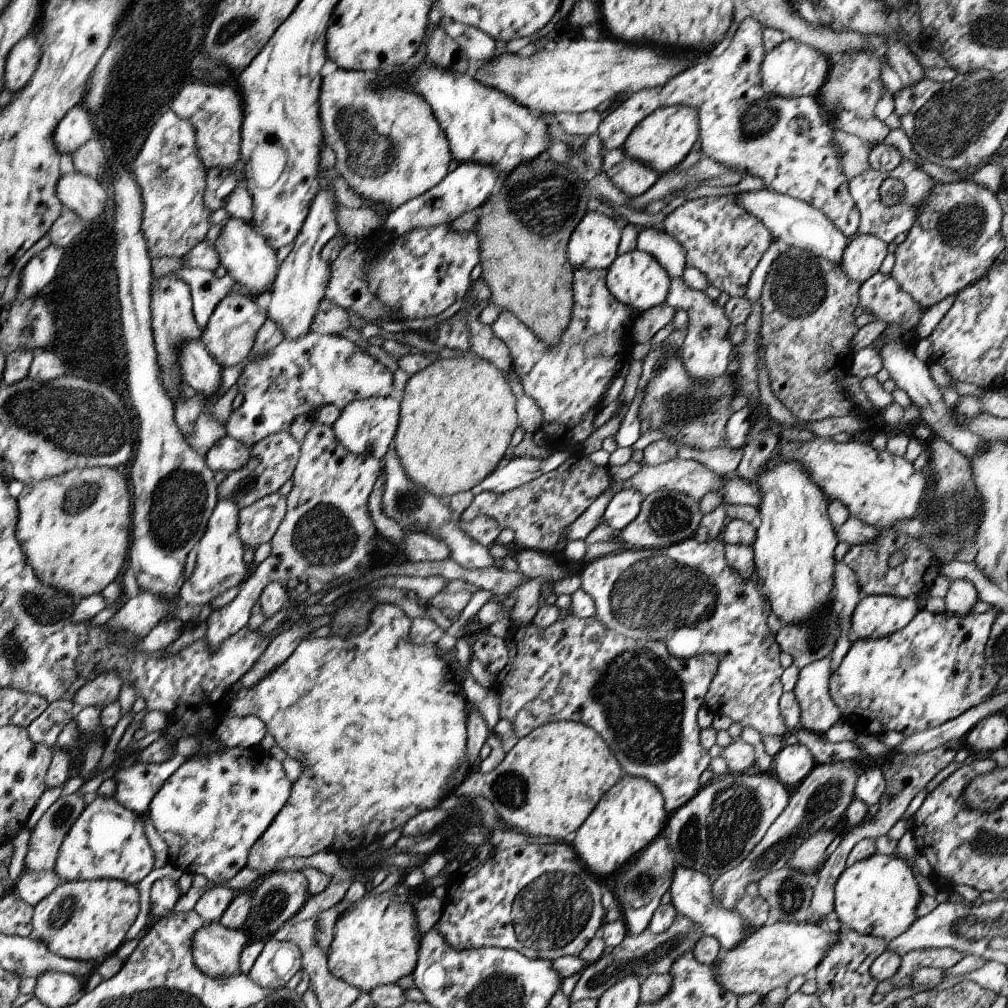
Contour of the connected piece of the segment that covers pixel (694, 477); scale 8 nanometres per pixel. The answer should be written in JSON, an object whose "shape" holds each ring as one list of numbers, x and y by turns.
{"shape":[[676,457,674,460,665,462,660,466,653,467,643,464,642,470,629,480,626,480,625,482,612,482,615,486,611,489,611,498,618,491,624,489,637,490,642,496,644,496,644,498,653,492,662,489,670,489,671,491,683,492,691,499,700,502,709,492,718,492,722,496,723,487,725,486,725,482,723,481,724,478,724,475,718,475,716,472,706,467,704,463,693,459,682,459]]}

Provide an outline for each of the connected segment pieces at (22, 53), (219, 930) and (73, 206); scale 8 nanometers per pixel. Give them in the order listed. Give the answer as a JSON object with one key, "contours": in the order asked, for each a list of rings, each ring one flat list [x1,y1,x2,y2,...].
{"contours":[[[26,35,12,48,7,58,5,83,5,88,11,93,22,91,35,74,41,57,40,43]],[[218,921,196,931,194,959,199,969,211,977,240,975,239,958,250,938,244,928,226,929]],[[78,171,59,178,58,197,63,206,76,213,83,222,94,222,106,210,106,200,111,193,95,178]]]}

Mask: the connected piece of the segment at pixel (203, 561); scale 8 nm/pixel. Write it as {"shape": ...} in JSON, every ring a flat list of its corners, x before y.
{"shape":[[220,499,211,516,211,522,208,523,206,534,196,547,197,561,194,570,190,578,184,581,183,590,179,592,179,598,184,605,194,604,207,608,222,592,242,584,249,577,248,566,242,560,244,546,239,537,240,512,239,505,235,501]]}

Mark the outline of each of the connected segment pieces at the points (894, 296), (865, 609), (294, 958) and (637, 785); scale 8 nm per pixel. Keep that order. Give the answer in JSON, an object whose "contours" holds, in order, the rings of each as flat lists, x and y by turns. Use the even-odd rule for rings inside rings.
{"contours":[[[878,272,866,282,863,282,859,288,858,306,862,308,864,313,873,314,877,319,876,321,882,321,887,324,883,333,872,344,879,353,885,337,892,341,903,342,906,348,913,348,916,345,919,340,918,335,915,333,916,326,924,311,922,306,908,296,907,292,902,290,890,275,882,275]],[[867,595,856,605,851,616,851,631,862,640,884,638,904,628,918,612,916,597,903,599,892,595]],[[270,938,247,975,262,988,273,990,284,987,301,966,301,950,295,942]],[[624,775,602,799,598,806,588,816,583,826,576,831,575,839,570,843,576,851,578,858,594,876,599,874,612,874,616,872,628,858,636,856,646,848,646,844,654,842,656,836,662,833,666,824,666,811,663,793,655,784,640,777,628,777]]]}

